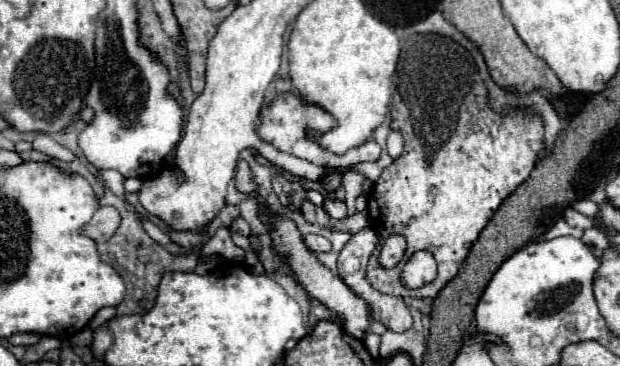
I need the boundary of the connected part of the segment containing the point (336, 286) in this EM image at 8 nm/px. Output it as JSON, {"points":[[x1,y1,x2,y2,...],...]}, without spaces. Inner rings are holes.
{"points":[[278,219,276,221,276,227,272,229,272,237,274,237,274,243,276,243,276,249,280,253,286,255,288,259,288,265,292,267,296,279,302,283,302,287,308,291,310,297,314,297,316,301,324,303,326,307,330,307,332,311,336,311,342,319,344,319,344,329,356,337,356,339,364,339,366,335,366,327,368,327,368,319,370,319,370,309,368,309,368,303,360,297,356,297,352,293,350,287,344,285,342,279,334,277,322,263,316,261,314,253,304,245,302,241,302,235,298,233,296,225,290,221,290,219]]}

